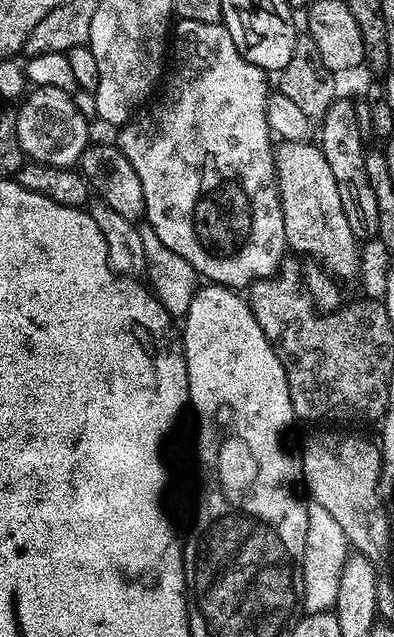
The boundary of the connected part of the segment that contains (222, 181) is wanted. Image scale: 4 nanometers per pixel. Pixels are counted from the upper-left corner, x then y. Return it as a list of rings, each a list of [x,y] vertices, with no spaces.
[[[185,18],[174,26],[170,66],[176,71],[163,79],[160,99],[119,127],[120,151],[134,164],[134,172],[142,180],[146,221],[158,232],[158,240],[170,252],[178,252],[201,279],[229,288],[251,287],[253,282],[277,273],[286,255],[284,217],[276,183],[276,146],[268,123],[269,75],[242,57],[220,22]]]

